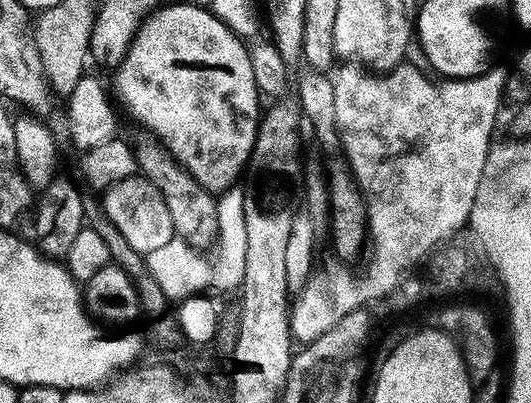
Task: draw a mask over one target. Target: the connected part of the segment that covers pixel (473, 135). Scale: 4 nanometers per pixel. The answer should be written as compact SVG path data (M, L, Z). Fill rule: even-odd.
M346 62L333 73L334 81L334 101L336 102L336 122L338 123L338 134L340 137L340 148L344 153L346 151L345 163L354 177L355 184L358 185L358 191L364 197L366 206L366 223L368 225L368 252L370 248L370 261L362 268L359 276L353 276L346 268L334 268L326 277L311 275L306 283L306 287L297 293L290 309L290 332L293 339L300 344L307 344L319 337L320 334L326 333L343 317L344 314L355 312L360 307L369 305L386 296L389 292L398 289L399 285L407 279L409 272L421 262L424 261L439 246L445 245L451 238L457 234L461 228L465 229L470 223L472 206L476 202L476 190L482 181L484 166L486 160L490 157L490 150L494 136L494 123L498 120L498 107L504 104L504 93L506 91L507 69L487 67L481 76L468 76L465 78L446 78L439 82L437 79L429 80L416 65L411 62L403 62L396 68L390 69L385 74L375 74L367 70L363 65L357 62Z

